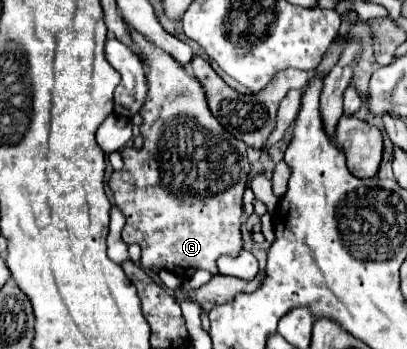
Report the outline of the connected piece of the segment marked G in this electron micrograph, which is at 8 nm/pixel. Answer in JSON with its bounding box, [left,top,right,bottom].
[108,30,250,280]

